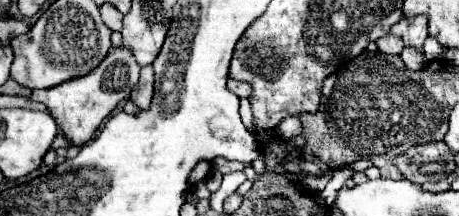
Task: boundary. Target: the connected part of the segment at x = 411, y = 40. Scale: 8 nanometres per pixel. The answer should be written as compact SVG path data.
M414 16L414 18L402 18L398 24L394 24L390 34L396 34L402 38L404 45L416 48L422 52L422 44L428 38L428 28L426 28L426 18L424 16Z

